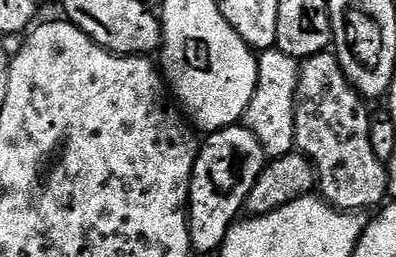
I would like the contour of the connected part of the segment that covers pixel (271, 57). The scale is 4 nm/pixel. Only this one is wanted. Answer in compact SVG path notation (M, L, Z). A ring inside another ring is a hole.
M264 51L258 56L256 89L243 123L255 133L268 158L285 156L294 150L294 109L299 71L298 60L282 51Z

